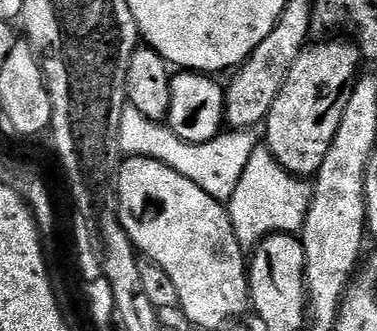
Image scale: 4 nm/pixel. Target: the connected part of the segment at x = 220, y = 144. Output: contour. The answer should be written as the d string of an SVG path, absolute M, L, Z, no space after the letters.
M126 106L121 122L121 150L126 156L159 161L175 169L175 173L183 173L187 181L195 181L195 185L199 185L199 189L203 189L203 193L207 193L212 199L222 201L228 201L235 189L239 189L243 171L247 169L247 163L257 152L258 146L259 135L253 129L225 129L206 143L188 143L165 123L148 119L146 115L139 113L139 109L131 106Z

